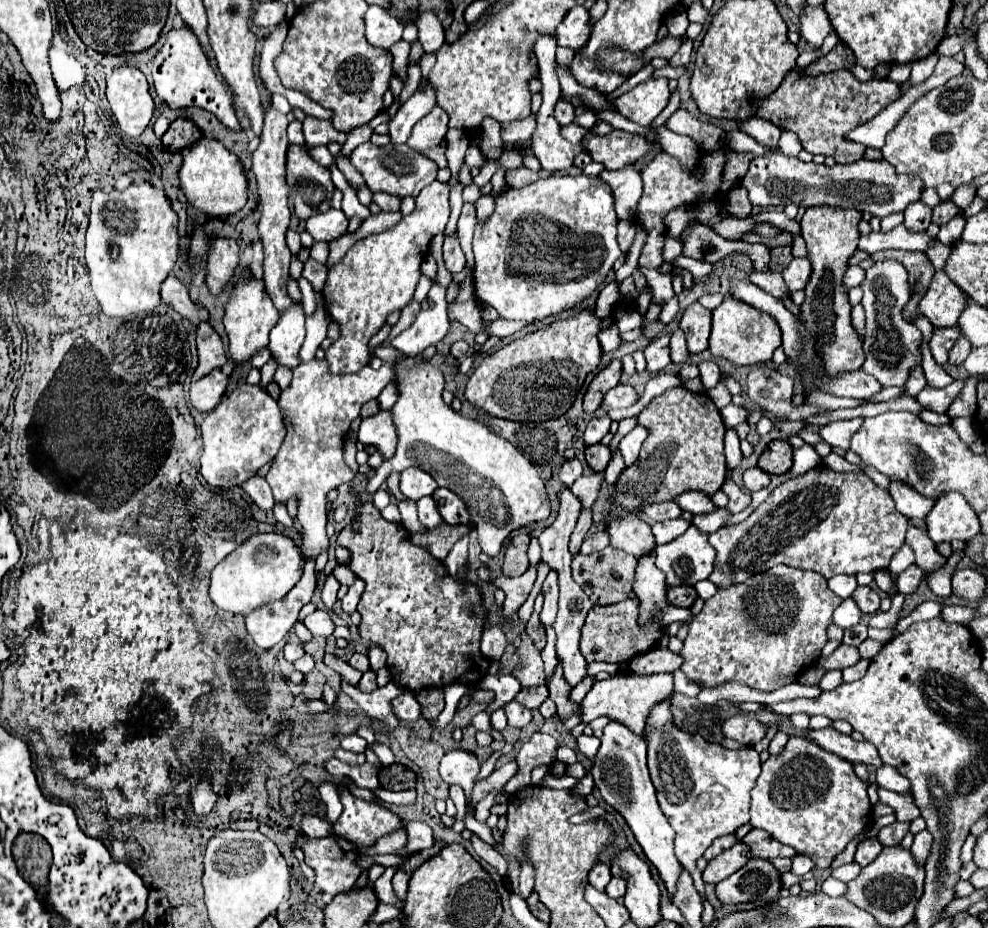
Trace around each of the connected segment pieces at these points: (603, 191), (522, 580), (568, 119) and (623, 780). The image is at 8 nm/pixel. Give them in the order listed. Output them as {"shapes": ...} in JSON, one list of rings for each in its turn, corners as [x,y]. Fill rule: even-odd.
{"shapes":[[[[551,176],[545,180],[537,180],[533,184],[527,184],[523,188],[509,188],[503,196],[499,196],[495,200],[495,212],[485,220],[485,222],[477,222],[475,224],[475,236],[473,236],[473,252],[475,252],[475,292],[477,298],[491,304],[501,318],[507,320],[543,320],[549,314],[557,314],[565,308],[571,308],[575,304],[579,304],[581,300],[585,300],[599,284],[605,282],[609,270],[613,268],[615,260],[621,256],[621,250],[617,246],[617,214],[615,214],[615,198],[611,192],[611,186],[601,180],[599,176]]],[[[529,568],[525,574],[517,576],[517,578],[507,578],[507,576],[499,576],[495,580],[495,586],[505,590],[505,602],[503,606],[507,608],[503,614],[505,614],[505,620],[511,620],[513,614],[517,612],[517,608],[527,600],[531,588],[533,588],[533,582],[535,582],[535,576],[537,576],[537,570],[535,568]]],[[[563,98],[557,100],[557,104],[555,104],[555,112],[553,112],[553,114],[555,114],[555,120],[557,120],[561,126],[571,124],[573,118],[575,118],[575,114],[573,114],[573,104],[567,102],[567,100],[563,100]]],[[[611,720],[603,728],[601,736],[601,748],[593,760],[593,770],[595,786],[601,792],[601,798],[611,804],[615,810],[619,810],[627,824],[631,826],[637,842],[641,844],[645,856],[657,866],[661,880],[665,882],[669,894],[675,894],[675,882],[681,872],[681,864],[677,862],[673,854],[673,828],[669,826],[665,814],[661,812],[657,798],[655,798],[655,788],[649,778],[649,768],[647,768],[647,742],[633,734],[627,726],[623,726],[617,720]]]]}

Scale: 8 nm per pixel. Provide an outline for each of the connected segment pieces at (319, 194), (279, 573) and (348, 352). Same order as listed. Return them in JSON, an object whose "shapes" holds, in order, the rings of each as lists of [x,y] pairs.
{"shapes":[[[[289,146],[287,182],[293,210],[299,218],[307,220],[331,208],[335,184],[329,170],[313,162],[313,158],[305,152],[305,146]]],[[[279,532],[253,534],[213,568],[209,596],[221,610],[247,616],[263,604],[281,600],[301,580],[303,564],[305,558],[289,536]]],[[[435,180],[421,190],[415,202],[415,210],[395,228],[355,242],[327,274],[323,300],[329,316],[341,330],[341,336],[325,352],[331,374],[359,372],[369,362],[369,340],[379,332],[393,310],[405,308],[413,298],[429,242],[435,234],[445,230],[449,220],[449,186]]]]}

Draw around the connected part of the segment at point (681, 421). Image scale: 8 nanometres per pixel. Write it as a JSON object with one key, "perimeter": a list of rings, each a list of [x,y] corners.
{"perimeter":[[[671,388],[649,402],[639,414],[639,424],[647,426],[649,436],[637,462],[623,468],[611,488],[613,506],[637,514],[647,504],[669,502],[689,490],[701,490],[711,496],[723,486],[727,474],[723,452],[725,424],[721,412],[707,394],[691,392],[687,388]]]}

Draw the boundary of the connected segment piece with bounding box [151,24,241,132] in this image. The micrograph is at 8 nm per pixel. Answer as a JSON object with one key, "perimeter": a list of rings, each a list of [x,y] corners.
{"perimeter":[[[183,24],[181,28],[173,28],[167,34],[165,44],[153,58],[151,66],[153,66],[151,70],[153,70],[155,92],[163,102],[169,104],[169,108],[175,108],[175,110],[189,108],[189,106],[203,108],[203,110],[215,114],[227,128],[241,132],[241,124],[239,124],[239,118],[233,108],[233,96],[231,96],[229,88],[223,84],[221,76],[209,64],[209,58],[205,56],[203,48],[199,44],[199,38],[193,34],[193,30],[189,30],[187,24]]]}

